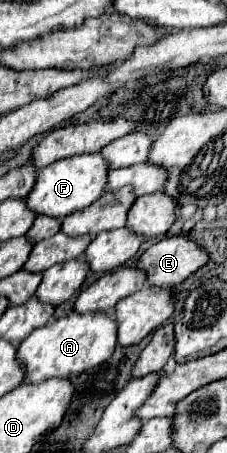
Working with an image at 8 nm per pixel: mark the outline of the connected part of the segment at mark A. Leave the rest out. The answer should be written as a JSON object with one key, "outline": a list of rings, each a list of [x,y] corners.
{"outline":[[[69,312],[59,320],[51,320],[39,330],[33,330],[19,346],[17,360],[25,370],[25,384],[45,382],[49,378],[73,378],[83,374],[89,368],[105,362],[117,344],[117,326],[115,320],[105,312],[95,314],[77,314]]]}

